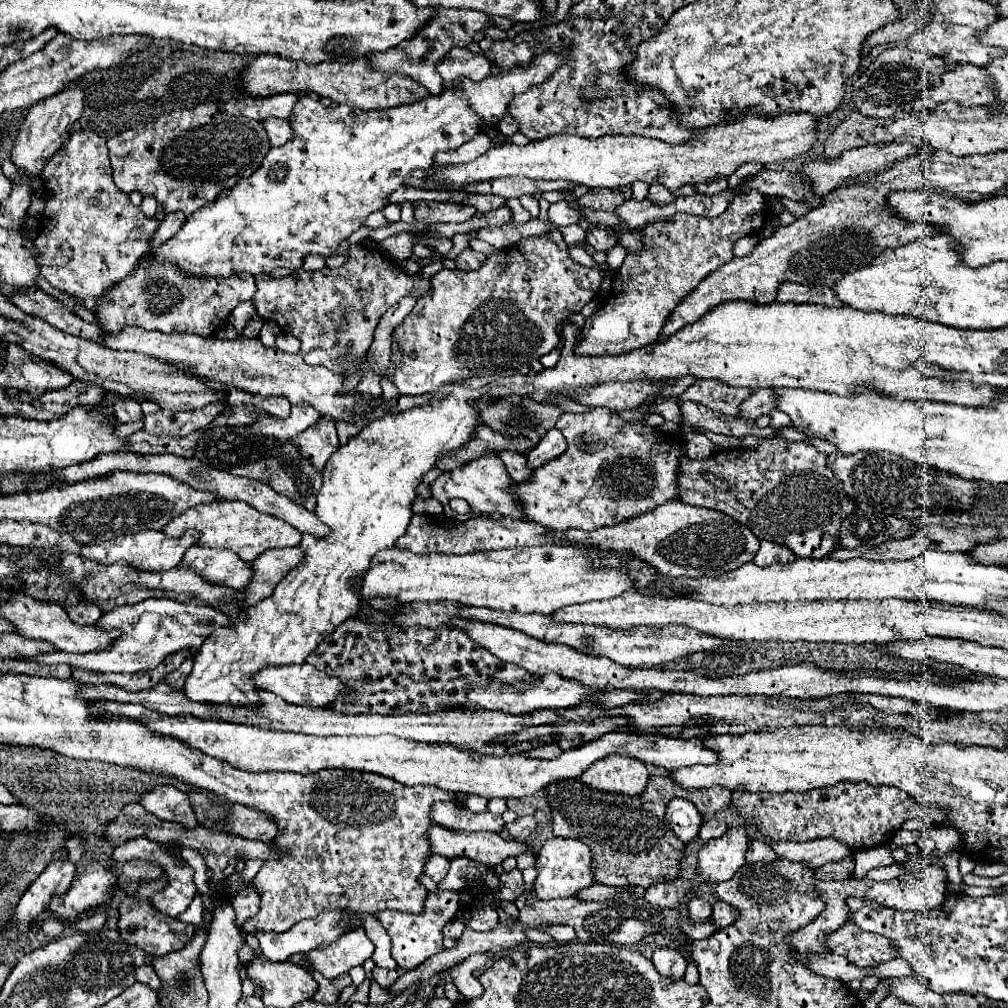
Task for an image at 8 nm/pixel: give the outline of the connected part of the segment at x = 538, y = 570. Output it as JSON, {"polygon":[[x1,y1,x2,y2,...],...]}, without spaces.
{"polygon":[[390,547,380,551,372,559,372,571,368,571,368,579,364,579,364,587,360,587,360,595,394,595,400,597,402,603,418,603,418,601,456,601,462,605,490,607,500,611,518,611,518,613,542,613,552,615,554,611,596,599,612,599,624,591,632,589,632,581,628,579,628,571,620,569,594,569,588,563,588,551,580,551,574,547,514,547,504,551,480,551,468,555,442,555,442,553,424,553,416,555,398,547]]}

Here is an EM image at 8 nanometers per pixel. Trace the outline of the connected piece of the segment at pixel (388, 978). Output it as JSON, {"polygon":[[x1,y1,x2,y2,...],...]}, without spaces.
{"polygon":[[374,967,372,969,372,975,376,979,376,983,380,987,390,987,396,979,398,979,398,971,390,971,390,969,380,969,380,967]]}

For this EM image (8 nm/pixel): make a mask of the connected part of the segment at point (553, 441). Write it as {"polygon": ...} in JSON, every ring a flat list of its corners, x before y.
{"polygon":[[552,429,548,431,540,443,528,453,528,465,532,469,538,469,542,467,544,463,552,461,552,459,558,459,562,453,566,451,566,439,564,435,558,431,558,429]]}

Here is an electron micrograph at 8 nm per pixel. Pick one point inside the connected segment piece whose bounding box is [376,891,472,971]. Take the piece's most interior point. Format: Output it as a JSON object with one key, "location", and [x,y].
{"location":[414,938]}

